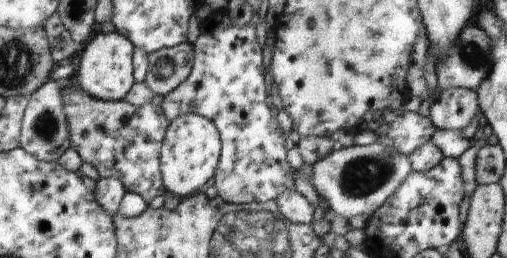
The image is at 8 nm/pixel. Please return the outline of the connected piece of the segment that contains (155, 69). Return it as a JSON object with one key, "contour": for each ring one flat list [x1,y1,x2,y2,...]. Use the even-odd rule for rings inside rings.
{"contour":[[189,42,149,53,146,86,149,86,155,94,164,97,165,94,169,95,190,77,194,67,194,57,194,46]]}

